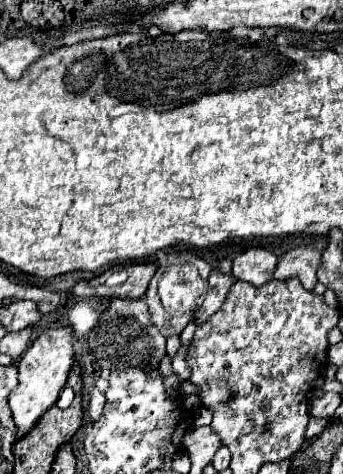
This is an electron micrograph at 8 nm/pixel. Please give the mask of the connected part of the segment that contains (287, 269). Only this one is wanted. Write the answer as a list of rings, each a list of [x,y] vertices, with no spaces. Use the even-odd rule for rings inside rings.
[[[308,246],[294,248],[278,258],[278,268],[274,272],[274,278],[276,280],[298,278],[306,290],[314,290],[318,282],[316,272],[320,268],[320,262],[322,262],[322,252]]]

